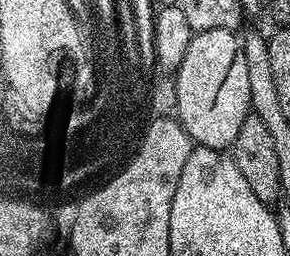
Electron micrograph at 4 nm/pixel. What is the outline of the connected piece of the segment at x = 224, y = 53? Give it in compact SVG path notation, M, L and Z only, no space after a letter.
M211 29L194 34L191 45L187 45L187 57L183 57L175 72L177 78L177 112L181 128L191 136L194 144L207 149L225 151L232 148L235 137L239 137L239 128L245 118L251 114L249 98L251 81L247 81L247 57L243 57L241 39L227 29Z

